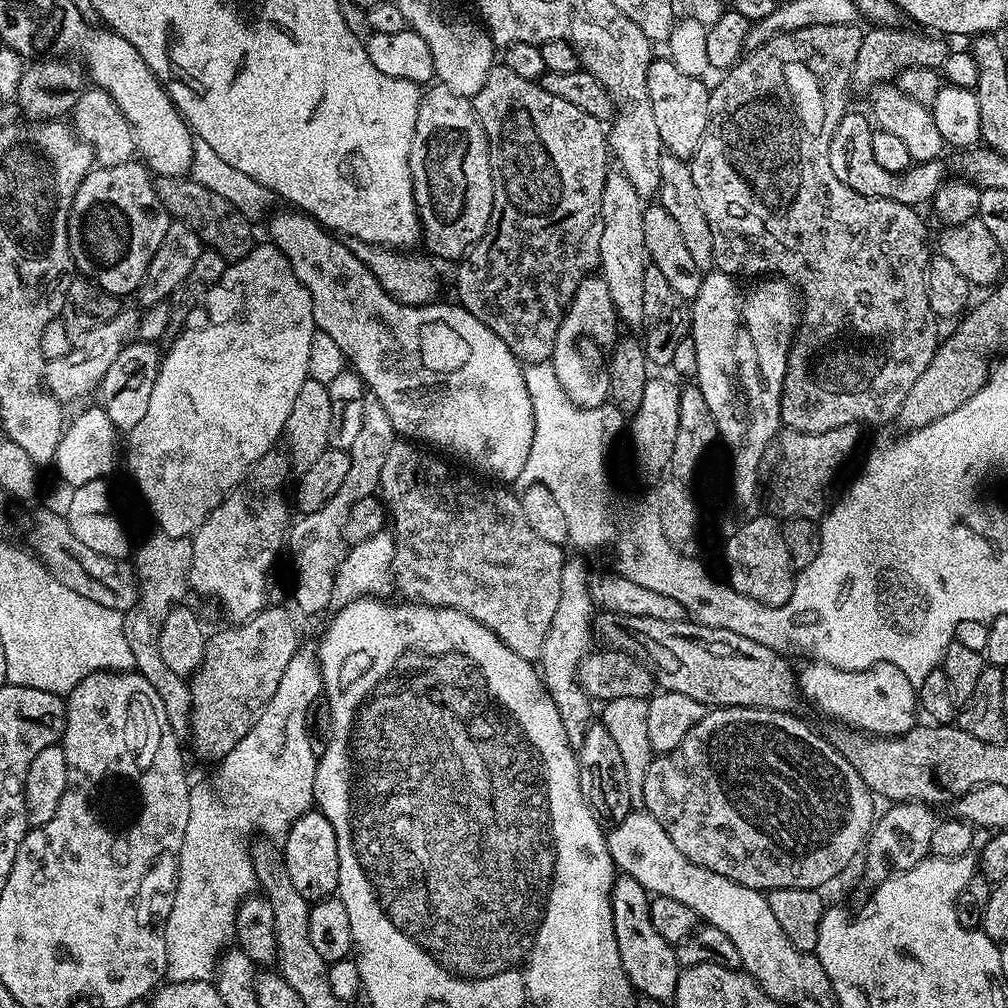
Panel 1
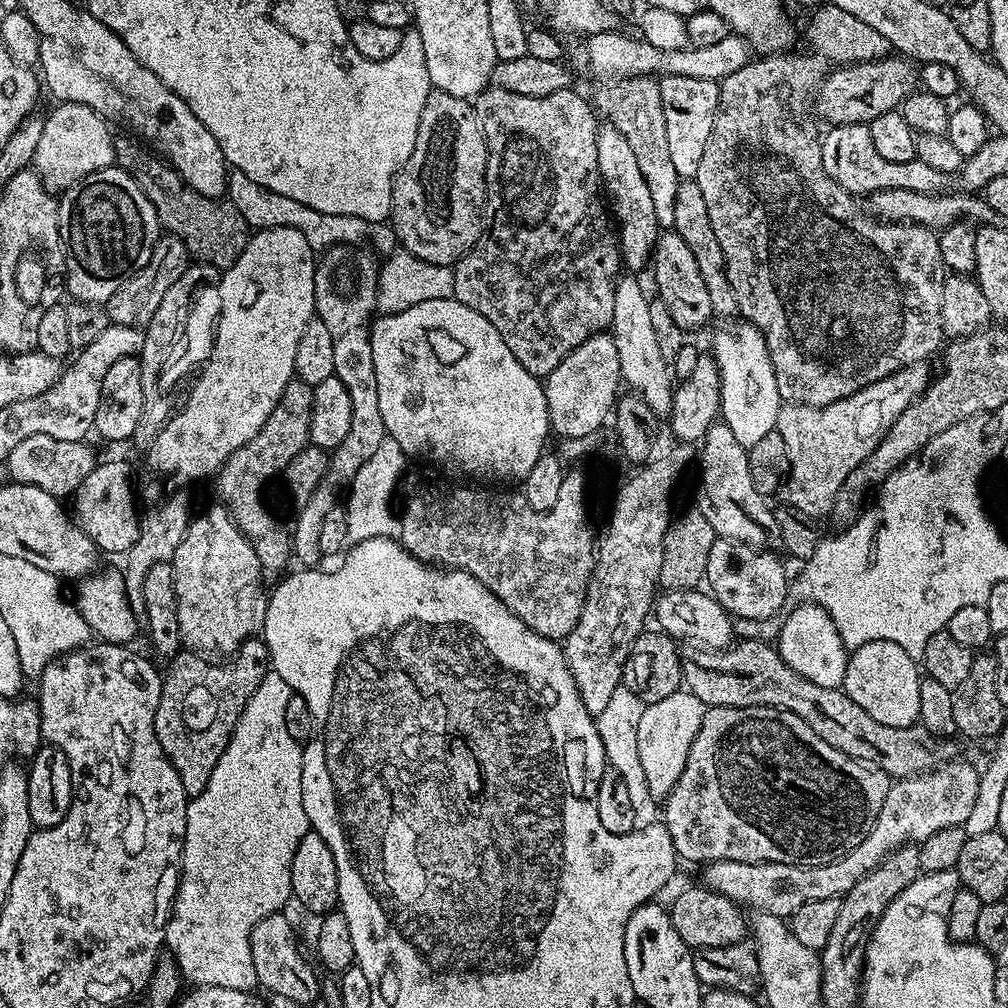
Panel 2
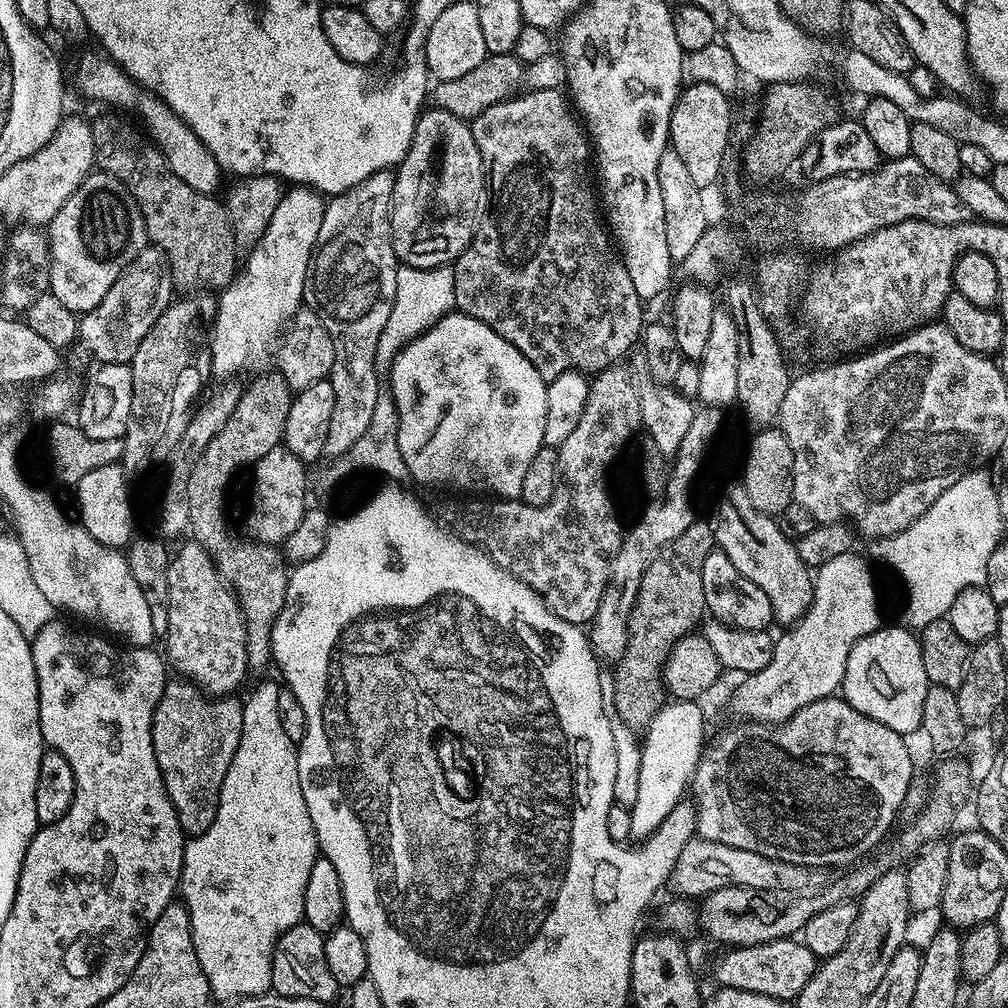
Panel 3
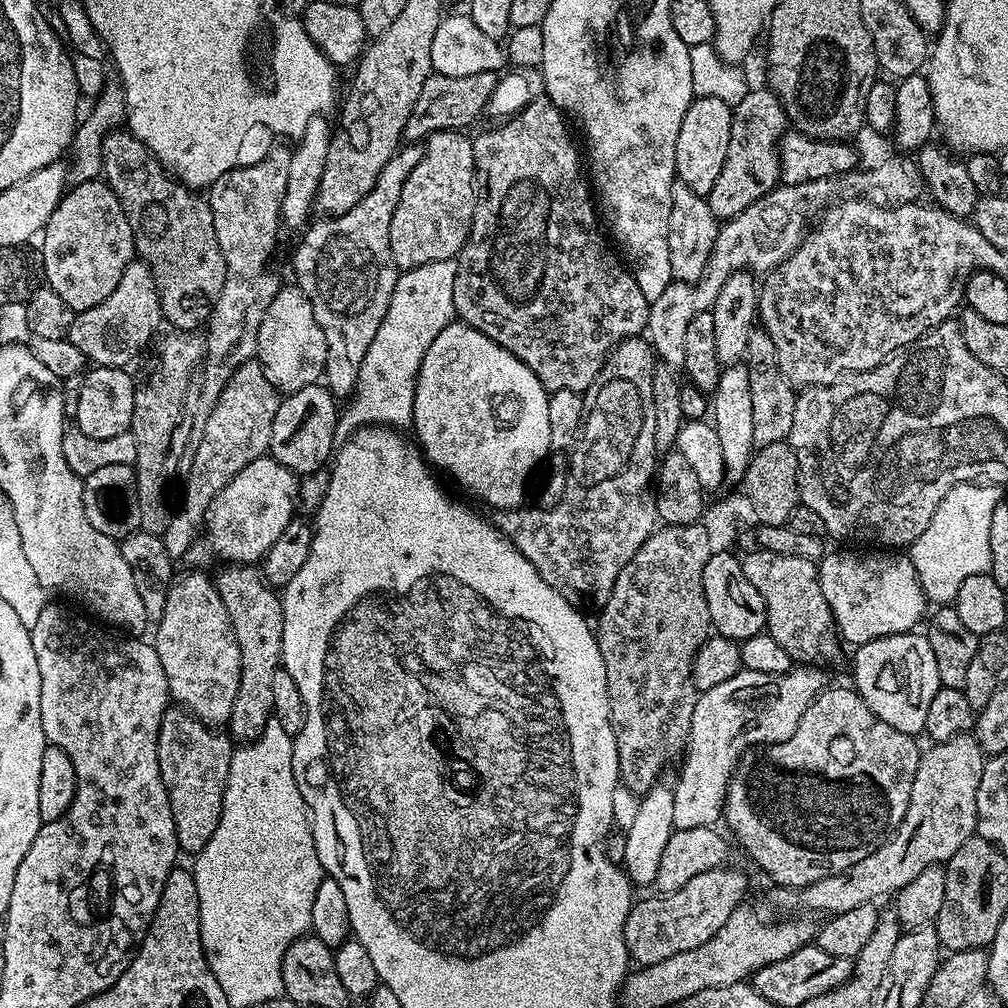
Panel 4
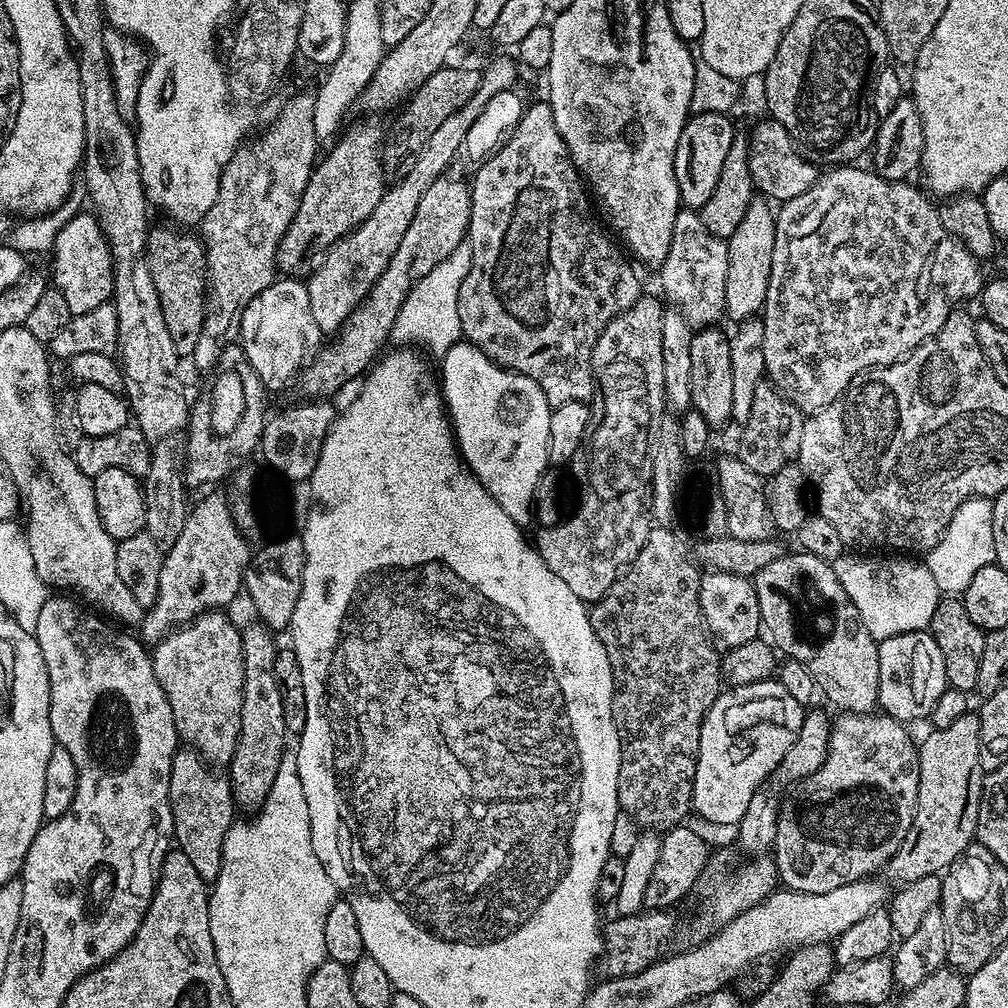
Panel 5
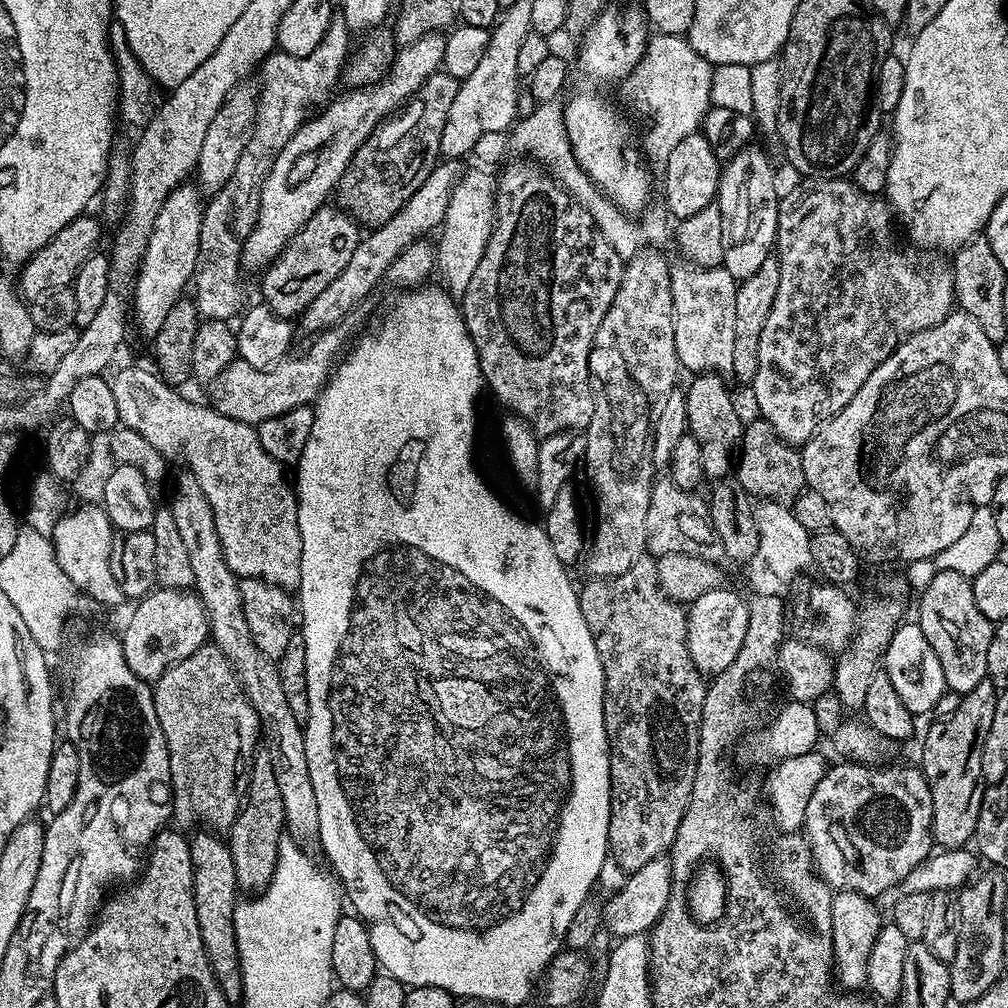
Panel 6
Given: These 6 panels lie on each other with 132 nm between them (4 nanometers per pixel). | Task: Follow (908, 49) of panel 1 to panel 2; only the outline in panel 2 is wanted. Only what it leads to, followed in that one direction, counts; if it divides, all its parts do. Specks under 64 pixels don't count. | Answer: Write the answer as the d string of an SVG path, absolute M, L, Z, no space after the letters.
M889 54L882 60L865 60L863 64L836 66L820 81L815 93L814 112L829 125L871 124L878 114L895 112L918 84L918 68L911 59Z

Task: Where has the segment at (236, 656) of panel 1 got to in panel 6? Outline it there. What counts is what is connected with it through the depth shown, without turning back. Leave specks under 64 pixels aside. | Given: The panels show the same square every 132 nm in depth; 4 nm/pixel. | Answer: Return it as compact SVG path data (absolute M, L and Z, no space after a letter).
M196 830L188 841L192 869L194 870L194 914L198 918L198 930L202 934L204 949L208 955L208 964L212 973L230 1002L236 1002L242 996L242 977L240 974L240 952L236 948L236 927L234 914L238 903L238 885L234 874L234 858L227 843L220 840L215 831Z

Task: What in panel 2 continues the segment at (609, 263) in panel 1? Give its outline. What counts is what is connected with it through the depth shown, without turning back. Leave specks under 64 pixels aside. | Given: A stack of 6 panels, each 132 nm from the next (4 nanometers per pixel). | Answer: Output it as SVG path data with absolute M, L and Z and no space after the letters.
M635 275L626 276L617 279L616 282L614 318L610 329L614 346L618 346L620 374L623 383L625 385L628 383L632 387L629 389L640 395L653 412L667 413L670 408L670 397L674 391L674 376L670 371L669 361L664 360L662 353L658 351L658 338L654 338L654 326L650 322L649 297L644 296L639 282L632 277Z

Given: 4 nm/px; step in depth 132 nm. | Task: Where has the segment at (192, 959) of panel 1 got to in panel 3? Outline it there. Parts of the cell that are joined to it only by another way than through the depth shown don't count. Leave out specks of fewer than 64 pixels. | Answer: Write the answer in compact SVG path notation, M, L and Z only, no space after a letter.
M264 680L245 697L242 738L222 782L218 814L203 834L191 837L184 845L178 892L184 895L182 903L188 910L202 974L206 974L217 1001L262 996L271 989L272 951L277 938L304 919L306 878L310 878L310 866L318 855L314 822L310 822L298 778L299 749L283 733L278 717L278 694L282 690L277 684Z

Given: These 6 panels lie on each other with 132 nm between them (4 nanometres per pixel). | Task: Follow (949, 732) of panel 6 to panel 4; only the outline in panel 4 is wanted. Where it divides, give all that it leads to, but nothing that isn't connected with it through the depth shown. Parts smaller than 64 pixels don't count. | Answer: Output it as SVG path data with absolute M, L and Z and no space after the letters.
M972 734L952 737L929 747L921 751L914 786L910 790L910 802L895 834L878 846L874 854L862 858L862 862L854 862L854 866L830 878L822 878L795 890L769 887L768 900L780 914L791 913L788 912L791 908L797 908L800 914L824 912L828 916L837 916L846 910L854 910L854 906L859 904L879 901L879 896L891 897L900 892L902 886L918 878L922 870L935 864L947 865L949 858L958 854L962 842L976 832L978 782L982 782L986 754Z

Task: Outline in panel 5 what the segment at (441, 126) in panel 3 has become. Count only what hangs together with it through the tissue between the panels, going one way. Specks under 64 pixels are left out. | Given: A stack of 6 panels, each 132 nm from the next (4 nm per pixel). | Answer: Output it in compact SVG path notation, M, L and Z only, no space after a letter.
M456 174L439 176L422 194L418 208L414 210L414 218L411 219L398 250L394 250L394 258L390 258L390 266L386 266L382 278L378 278L378 282L370 290L368 299L357 306L354 314L350 314L350 318L333 339L337 340L333 344L325 343L301 371L298 385L305 392L305 397L332 398L347 380L352 380L355 376L363 377L381 353L380 346L389 341L394 318L398 316L402 302L406 302L406 294L410 294L412 287L426 278L426 274L430 274L434 266L450 258L450 254L454 254L454 250L465 243L472 194L469 185L465 181L463 184L459 179L463 180Z

